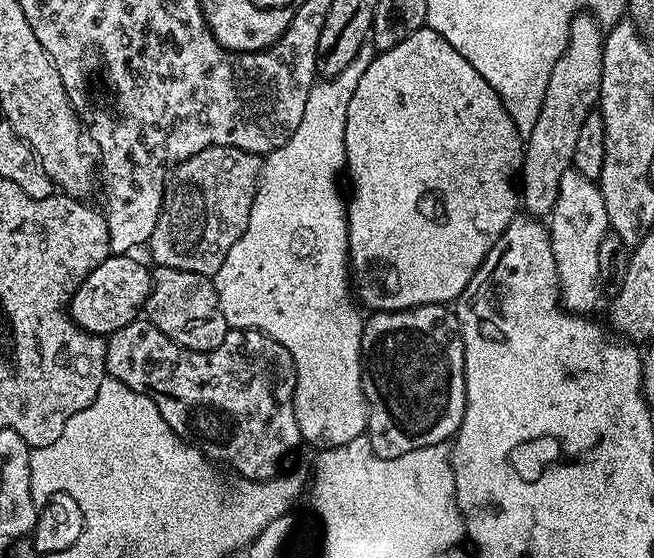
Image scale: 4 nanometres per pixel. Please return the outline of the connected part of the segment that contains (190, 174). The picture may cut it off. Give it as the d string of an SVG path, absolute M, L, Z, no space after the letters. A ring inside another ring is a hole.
M210 146L177 164L165 183L164 210L158 214L154 234L150 234L146 245L147 251L152 251L151 263L215 277L218 266L222 266L226 254L230 254L230 246L242 238L246 222L250 222L250 206L254 202L256 184L260 181L261 163L257 153L230 146Z

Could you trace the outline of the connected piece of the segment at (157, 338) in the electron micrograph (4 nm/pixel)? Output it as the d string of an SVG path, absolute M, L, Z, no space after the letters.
M137 318L107 337L104 370L111 379L150 397L171 430L184 440L195 442L213 461L229 464L237 477L257 481L275 477L281 471L280 463L296 447L301 447L298 418L294 418L294 358L290 358L286 346L274 342L264 332L233 328L222 338L222 346L214 346L209 352L195 352L166 338L148 319Z

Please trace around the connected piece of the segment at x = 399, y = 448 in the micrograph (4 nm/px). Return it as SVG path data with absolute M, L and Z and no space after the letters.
M423 304L397 312L372 312L364 321L360 371L364 373L364 397L368 403L366 435L376 456L384 460L398 458L415 448L442 444L455 437L466 410L466 382L464 343L451 307Z

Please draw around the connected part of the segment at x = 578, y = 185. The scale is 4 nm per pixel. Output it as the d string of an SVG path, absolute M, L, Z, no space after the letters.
M573 167L568 168L566 174L562 174L562 182L558 182L558 202L554 202L550 217L550 235L556 277L560 283L560 303L573 314L591 313L591 308L602 297L598 246L602 246L602 238L609 232L606 202L602 202L599 183Z

